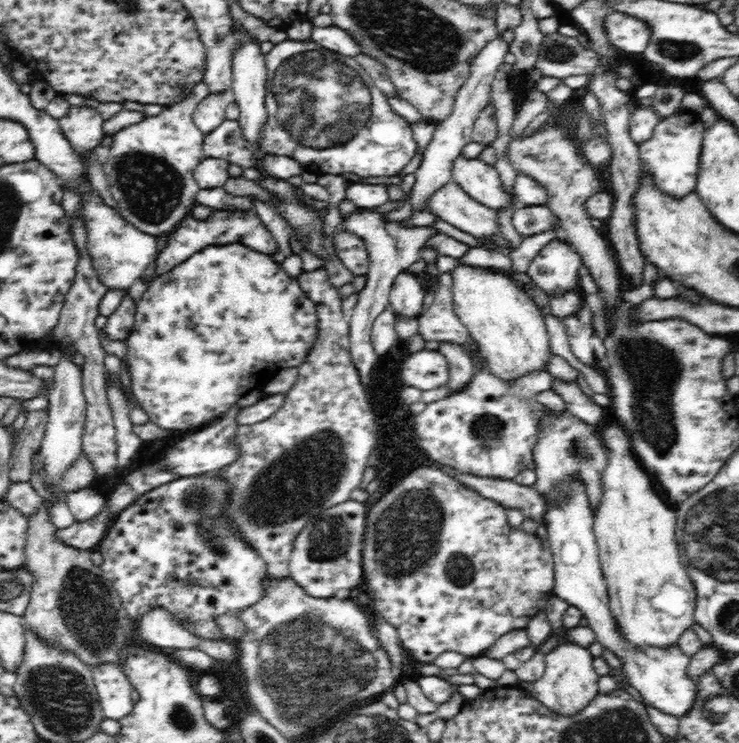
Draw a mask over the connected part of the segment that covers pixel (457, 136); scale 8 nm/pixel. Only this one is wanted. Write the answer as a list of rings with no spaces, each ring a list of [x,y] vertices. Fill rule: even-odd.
[[[497,36],[497,38],[486,44],[471,62],[469,77],[458,89],[451,115],[447,116],[443,121],[437,122],[437,129],[432,134],[430,144],[422,152],[422,162],[414,172],[416,181],[413,186],[413,192],[410,194],[412,211],[426,211],[428,200],[432,198],[432,194],[442,186],[452,182],[453,160],[461,154],[462,148],[466,144],[470,144],[473,141],[472,128],[474,128],[474,121],[478,118],[483,108],[486,108],[491,102],[491,84],[498,67],[504,63],[504,56],[508,52],[508,43],[502,37]]]

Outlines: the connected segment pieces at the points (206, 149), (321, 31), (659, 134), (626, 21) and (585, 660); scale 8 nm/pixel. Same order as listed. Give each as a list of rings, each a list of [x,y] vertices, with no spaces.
[[[226,119],[216,130],[204,134],[202,152],[205,158],[220,158],[244,170],[254,168],[258,160],[256,146],[242,137],[237,120]]]
[[[333,24],[328,27],[314,27],[311,38],[316,44],[347,57],[355,57],[362,53],[362,49],[354,42],[354,39]]]
[[[676,112],[662,118],[654,127],[652,136],[646,142],[639,144],[642,170],[650,175],[660,191],[676,200],[686,198],[696,189],[705,129],[698,115]]]
[[[610,12],[605,18],[605,31],[609,44],[632,52],[638,56],[649,46],[651,32],[649,26],[642,20],[621,12]]]
[[[564,626],[552,634],[561,641],[552,651],[545,654],[546,668],[542,678],[532,683],[520,682],[518,690],[534,697],[542,702],[544,707],[558,715],[576,716],[598,696],[599,675],[593,668],[595,657],[588,651],[588,648],[562,639],[564,634],[566,634]]]

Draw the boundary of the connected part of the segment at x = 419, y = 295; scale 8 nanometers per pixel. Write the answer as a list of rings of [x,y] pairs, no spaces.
[[[407,271],[400,272],[389,294],[389,309],[394,315],[420,318],[425,291],[421,282]]]

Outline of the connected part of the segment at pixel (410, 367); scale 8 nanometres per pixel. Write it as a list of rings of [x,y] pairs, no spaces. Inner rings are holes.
[[[426,350],[410,354],[401,367],[401,379],[405,386],[422,391],[440,388],[449,379],[449,364],[438,350]]]

